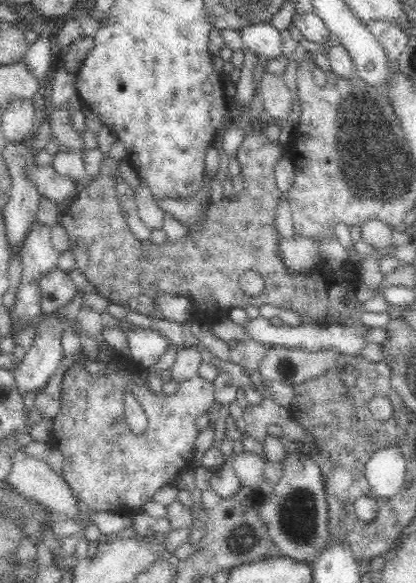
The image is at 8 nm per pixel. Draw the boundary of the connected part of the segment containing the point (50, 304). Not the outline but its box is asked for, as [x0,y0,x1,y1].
[39,267,78,315]

